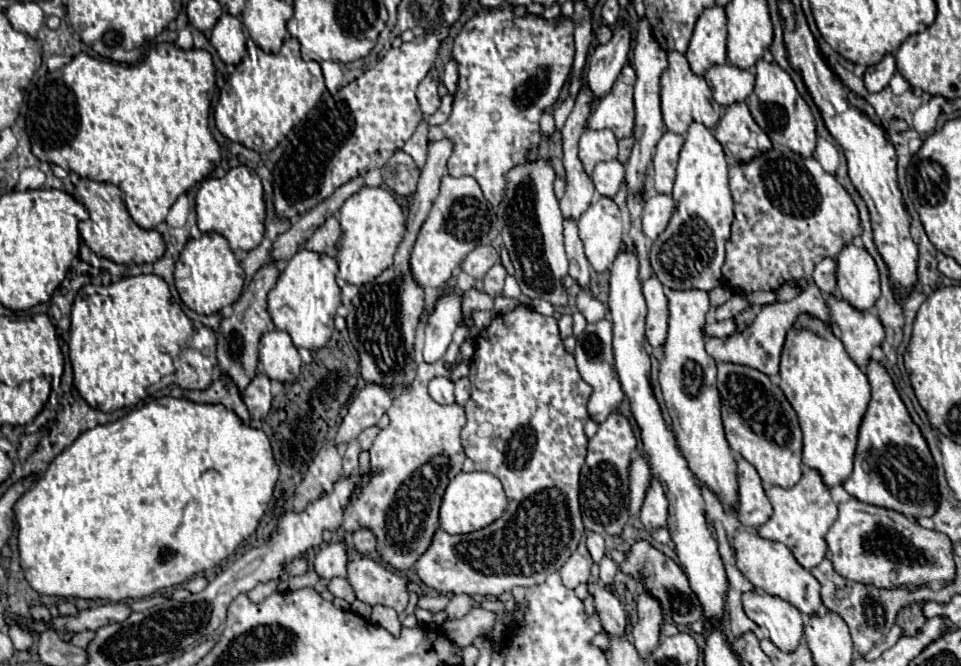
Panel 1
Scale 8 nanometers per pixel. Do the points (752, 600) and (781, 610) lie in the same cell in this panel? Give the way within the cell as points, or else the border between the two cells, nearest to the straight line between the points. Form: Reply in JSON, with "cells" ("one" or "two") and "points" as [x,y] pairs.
{"cells":"one","points":[[767,607]]}

